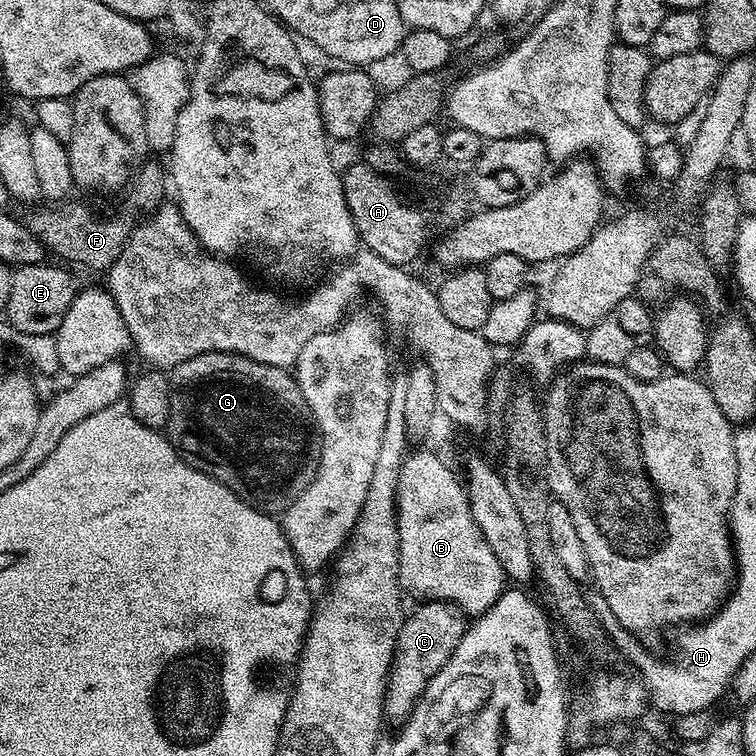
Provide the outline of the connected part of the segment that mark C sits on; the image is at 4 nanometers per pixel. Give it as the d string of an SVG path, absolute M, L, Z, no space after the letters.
M426 600L407 613L396 639L396 652L388 670L388 687L384 690L384 714L389 721L403 722L412 715L412 707L426 690L430 678L446 666L458 642L464 636L466 617L456 604L445 600Z

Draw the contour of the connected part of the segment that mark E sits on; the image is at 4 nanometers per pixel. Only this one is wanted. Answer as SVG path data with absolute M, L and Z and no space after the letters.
M56 264L19 265L12 273L6 319L23 334L54 334L74 302L78 284L72 281L67 267Z

